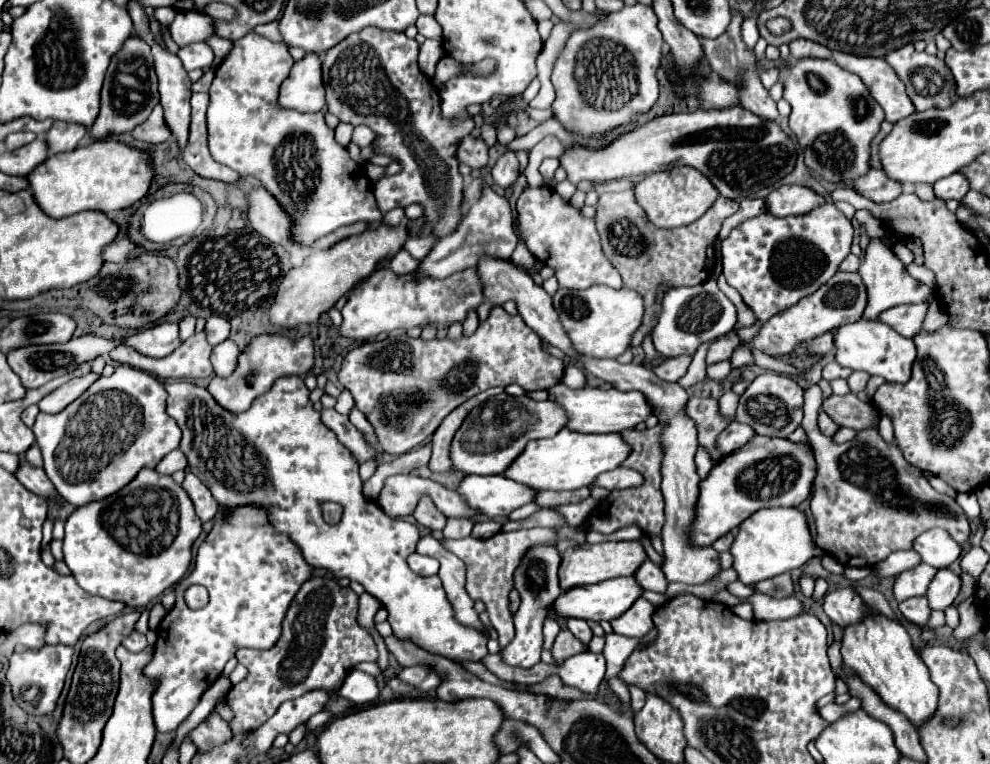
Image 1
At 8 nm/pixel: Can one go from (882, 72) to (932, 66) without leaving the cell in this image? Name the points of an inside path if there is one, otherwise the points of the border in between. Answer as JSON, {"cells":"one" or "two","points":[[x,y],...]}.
{"cells":"two","points":[[885,59],[893,67],[893,70],[897,72],[902,83],[905,83],[907,94],[913,101],[916,111]]}

